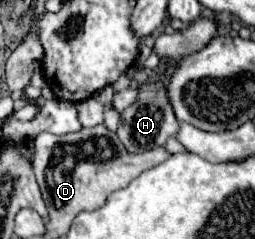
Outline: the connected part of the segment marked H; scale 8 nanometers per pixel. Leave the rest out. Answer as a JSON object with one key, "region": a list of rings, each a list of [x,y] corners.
{"region":[[[145,84],[145,86],[141,86],[137,102],[133,106],[125,108],[125,112],[121,114],[117,136],[125,144],[125,148],[129,148],[129,152],[139,154],[139,152],[147,152],[151,148],[163,146],[167,138],[177,134],[177,128],[179,128],[179,122],[169,106],[167,96],[163,94],[163,88],[159,84],[151,84],[151,86]]]}

